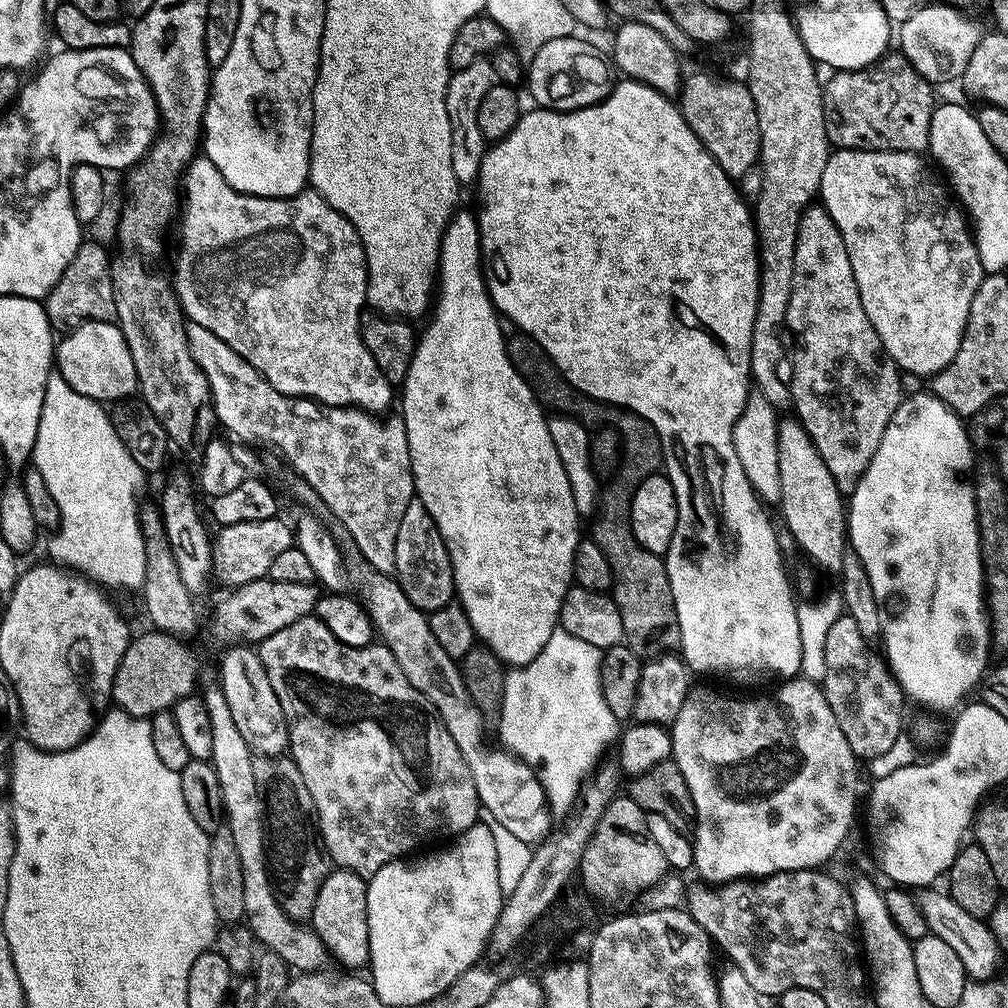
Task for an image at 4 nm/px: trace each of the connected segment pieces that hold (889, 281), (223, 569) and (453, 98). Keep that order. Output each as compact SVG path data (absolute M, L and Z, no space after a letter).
M841 148L833 151L826 162L826 170L822 170L818 200L830 214L830 218L834 218L834 226L838 226L842 234L842 242L846 242L846 254L850 254L850 266L854 270L854 282L858 282L862 310L866 310L866 318L870 318L870 326L874 326L880 344L884 347L888 357L896 363L901 373L913 372L916 376L931 378L946 366L950 366L954 354L958 354L958 346L964 337L966 322L970 314L970 302L974 302L974 294L980 283L984 281L985 272L982 263L979 262L973 233L970 231L969 221L961 205L953 199L949 189L943 183L940 185L936 181L935 174L920 159L921 157L914 152L871 152L861 148Z
M283 518L262 522L238 522L226 524L215 533L212 541L213 568L215 579L225 580L228 586L249 584L267 577L270 565L294 547L294 528Z
M491 59L475 60L470 66L457 68L448 77L446 90L446 114L450 114L450 134L452 135L452 153L450 162L454 162L454 178L462 186L475 185L480 175L480 163L486 151L486 141L482 130L478 130L478 108L482 100L498 81Z

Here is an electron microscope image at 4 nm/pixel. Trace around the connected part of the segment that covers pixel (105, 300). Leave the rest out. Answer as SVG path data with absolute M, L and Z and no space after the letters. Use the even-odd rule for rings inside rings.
M85 239L74 258L70 258L70 266L66 266L62 278L58 278L56 285L48 291L43 305L53 329L73 330L88 322L116 320L116 299L112 285L113 257L108 256L104 248L107 247L95 239Z

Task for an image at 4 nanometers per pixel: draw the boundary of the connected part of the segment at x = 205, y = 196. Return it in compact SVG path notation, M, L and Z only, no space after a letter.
M200 154L188 163L182 177L182 211L178 216L178 228L179 224L180 249L176 252L174 287L180 307L184 309L184 315L191 323L206 326L210 334L218 334L218 338L222 338L222 342L226 342L230 350L234 350L242 359L250 362L254 370L258 370L260 375L282 394L299 396L302 400L317 400L319 404L329 404L335 408L362 408L365 412L384 414L392 404L394 385L385 378L382 370L378 370L378 362L374 362L370 350L366 350L366 342L360 333L362 317L365 315L364 308L366 309L368 304L368 263L364 244L360 241L356 227L338 210L334 210L334 206L330 206L326 198L322 198L314 190L305 190L297 196L288 197L287 200L242 194L234 190L230 182L226 182L222 170L218 170L214 162Z

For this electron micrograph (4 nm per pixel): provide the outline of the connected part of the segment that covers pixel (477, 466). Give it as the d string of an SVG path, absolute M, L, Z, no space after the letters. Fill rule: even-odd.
M457 211L449 220L440 244L440 263L438 265L438 295L431 309L432 321L425 332L419 333L416 341L416 353L410 362L408 376L404 379L404 414L402 421L408 431L408 449L412 463L412 477L416 483L415 495L430 510L430 518L438 526L444 539L446 550L452 559L452 573L456 583L458 602L467 610L471 625L476 631L476 639L481 645L491 649L500 660L508 666L523 666L534 662L538 654L550 642L550 634L557 631L560 622L562 602L568 589L573 587L572 563L582 539L580 523L582 517L574 506L574 494L570 494L570 478L566 478L566 470L562 466L562 458L558 458L558 450L554 450L554 438L550 438L548 416L537 395L527 382L518 374L518 370L508 357L508 340L500 329L502 317L488 293L486 265L480 251L480 222L475 211Z

